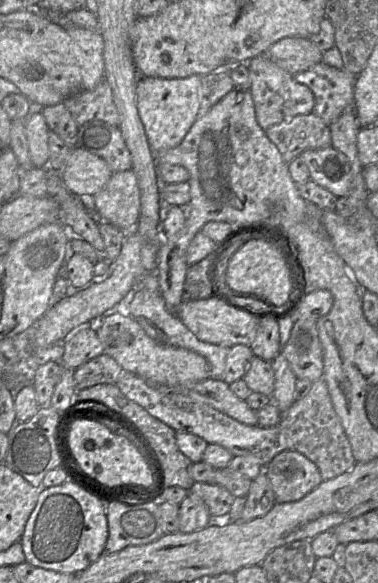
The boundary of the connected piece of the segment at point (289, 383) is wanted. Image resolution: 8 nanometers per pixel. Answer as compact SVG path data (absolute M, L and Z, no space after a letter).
M279 353L271 362L275 376L274 391L271 401L276 404L280 412L284 412L295 402L295 376L289 362Z

